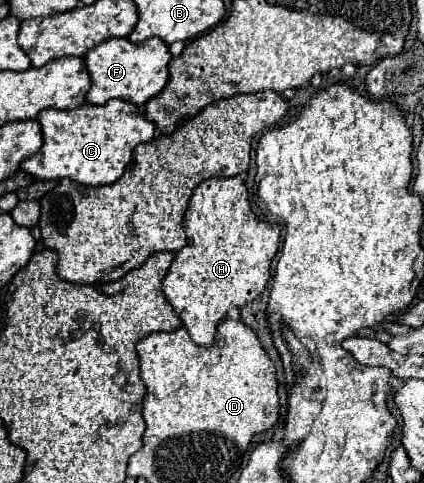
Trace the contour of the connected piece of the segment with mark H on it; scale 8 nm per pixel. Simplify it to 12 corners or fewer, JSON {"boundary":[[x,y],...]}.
{"boundary":[[241,177],[193,191],[163,293],[197,345],[261,295],[279,227]]}

